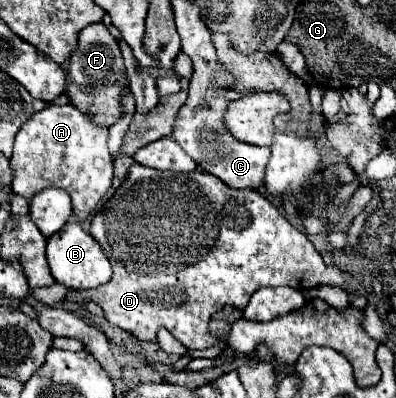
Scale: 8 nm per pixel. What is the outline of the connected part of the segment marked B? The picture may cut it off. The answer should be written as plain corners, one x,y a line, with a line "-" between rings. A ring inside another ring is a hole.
75,222
65,224
65,228
61,228
61,232
55,232
51,238
47,238
47,264
51,268
55,282
63,284
69,290
97,288
111,280
109,258
103,254
101,246
93,240
93,236
87,234

